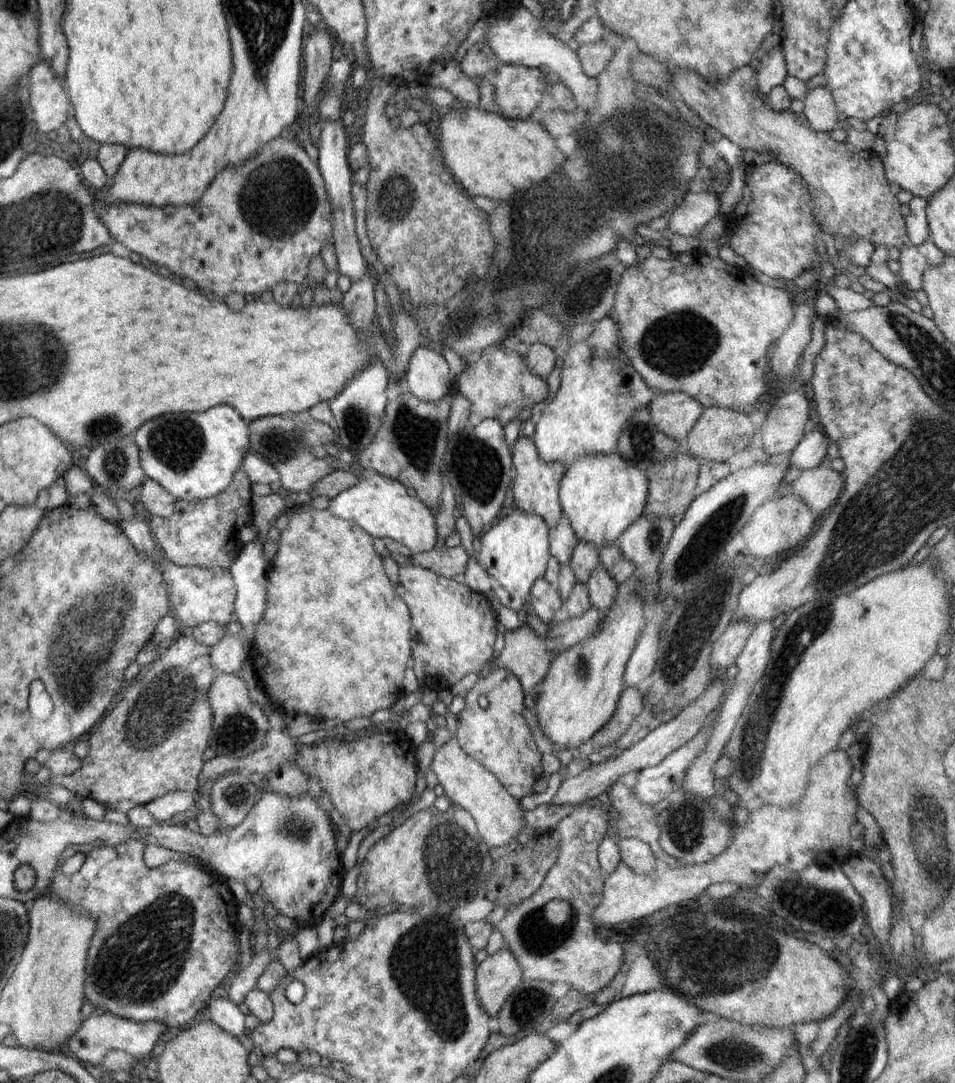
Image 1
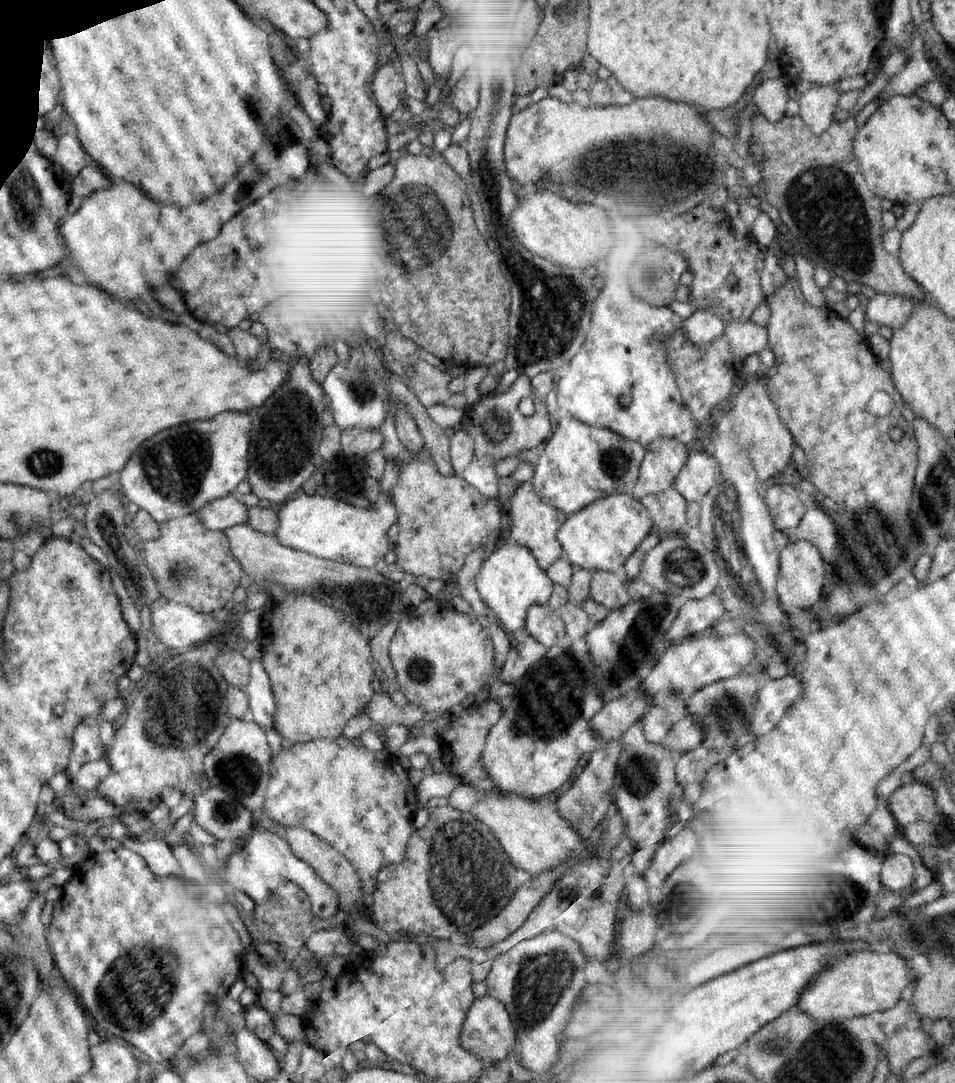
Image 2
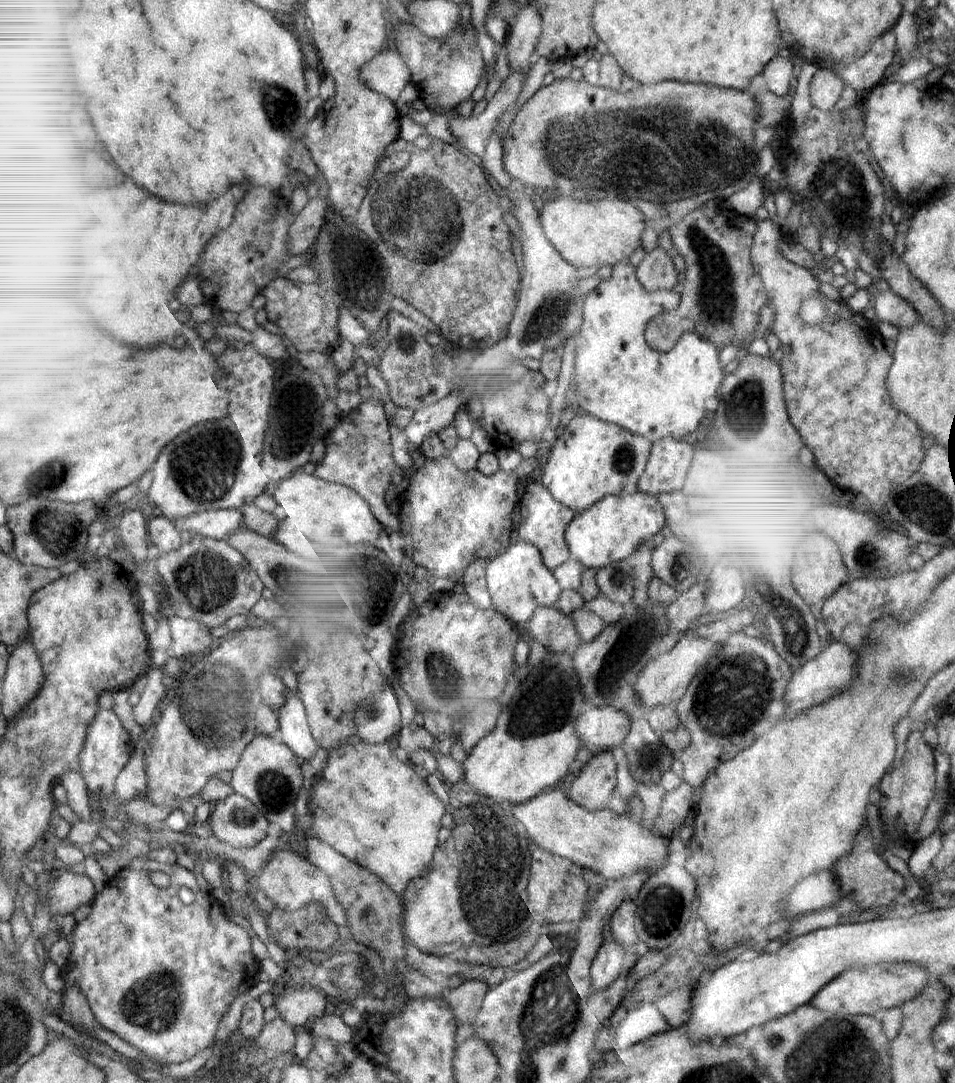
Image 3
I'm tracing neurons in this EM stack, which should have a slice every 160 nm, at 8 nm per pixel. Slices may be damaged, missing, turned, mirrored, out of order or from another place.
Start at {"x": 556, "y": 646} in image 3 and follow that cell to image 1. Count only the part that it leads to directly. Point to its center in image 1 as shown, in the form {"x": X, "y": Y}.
{"x": 547, "y": 603}

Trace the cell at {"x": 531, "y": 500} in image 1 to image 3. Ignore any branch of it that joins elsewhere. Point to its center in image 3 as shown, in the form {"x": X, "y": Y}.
{"x": 543, "y": 522}

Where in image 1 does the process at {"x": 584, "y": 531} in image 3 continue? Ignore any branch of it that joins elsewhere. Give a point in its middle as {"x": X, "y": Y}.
{"x": 603, "y": 499}

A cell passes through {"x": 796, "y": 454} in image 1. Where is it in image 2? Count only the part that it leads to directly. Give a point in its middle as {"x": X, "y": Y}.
{"x": 784, "y": 504}

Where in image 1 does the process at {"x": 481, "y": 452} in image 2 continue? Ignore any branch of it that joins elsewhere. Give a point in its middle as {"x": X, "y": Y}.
{"x": 497, "y": 383}

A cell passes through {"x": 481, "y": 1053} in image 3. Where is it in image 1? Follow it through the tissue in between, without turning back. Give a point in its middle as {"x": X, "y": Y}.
{"x": 499, "y": 977}

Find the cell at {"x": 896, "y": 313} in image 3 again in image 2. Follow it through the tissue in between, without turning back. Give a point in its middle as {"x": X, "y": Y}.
{"x": 894, "y": 311}

